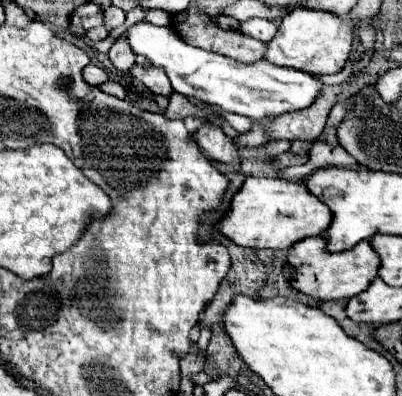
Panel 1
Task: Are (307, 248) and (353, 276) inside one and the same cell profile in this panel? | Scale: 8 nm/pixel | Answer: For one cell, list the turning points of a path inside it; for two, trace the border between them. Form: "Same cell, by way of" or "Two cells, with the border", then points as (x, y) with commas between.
Same cell, by way of (332, 261)

